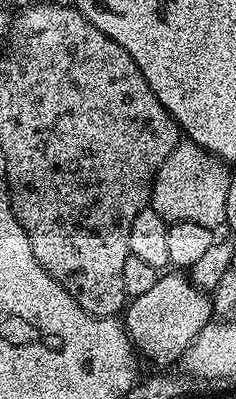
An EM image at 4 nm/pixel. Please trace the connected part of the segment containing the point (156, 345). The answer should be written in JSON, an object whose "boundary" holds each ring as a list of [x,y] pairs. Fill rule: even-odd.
{"boundary":[[[165,271],[158,276],[155,287],[128,302],[123,313],[123,324],[144,360],[146,357],[157,365],[163,365],[175,360],[178,362],[189,350],[199,331],[211,324],[213,316],[212,300],[194,288],[184,272]]]}

